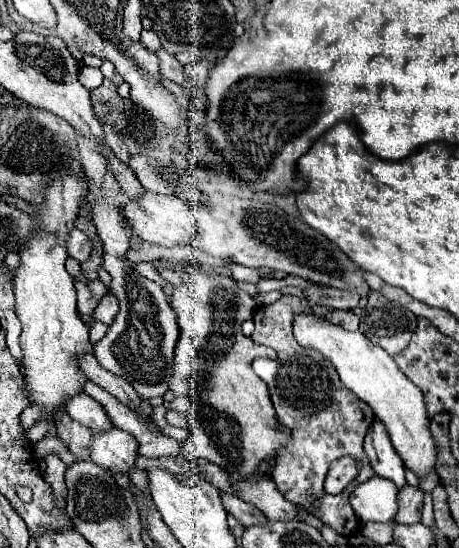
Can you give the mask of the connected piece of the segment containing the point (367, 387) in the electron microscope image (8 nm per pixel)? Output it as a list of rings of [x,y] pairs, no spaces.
[[[297,315],[293,323],[293,333],[299,345],[321,351],[335,365],[343,385],[373,409],[373,413],[387,427],[393,449],[399,451],[401,461],[407,469],[411,469],[417,477],[425,477],[435,469],[439,447],[429,431],[431,419],[425,411],[423,393],[399,371],[393,357],[371,343],[361,331],[347,331],[339,325],[311,315]]]

